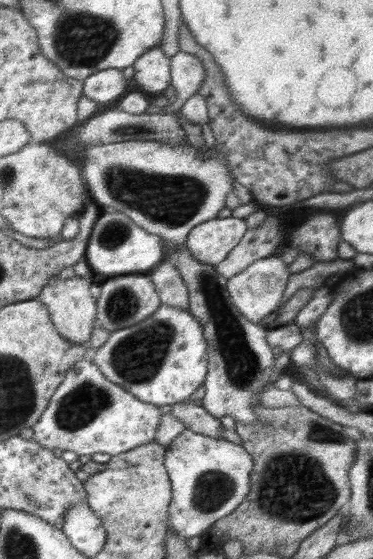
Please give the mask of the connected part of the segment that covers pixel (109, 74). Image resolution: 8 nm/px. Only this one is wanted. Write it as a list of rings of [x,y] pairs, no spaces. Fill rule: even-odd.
[[[109,68],[82,80],[82,96],[96,103],[111,103],[119,98],[128,86],[122,69]]]

